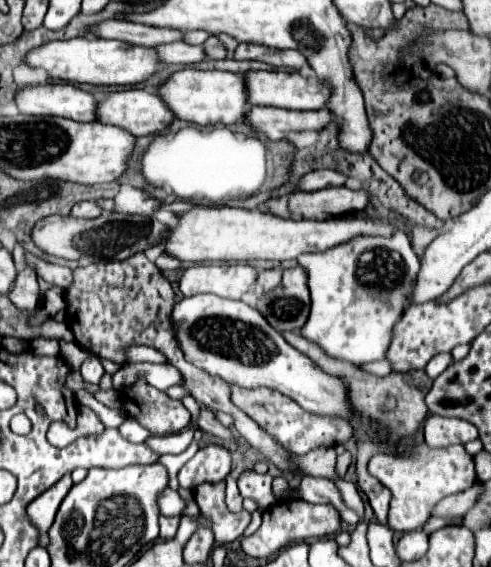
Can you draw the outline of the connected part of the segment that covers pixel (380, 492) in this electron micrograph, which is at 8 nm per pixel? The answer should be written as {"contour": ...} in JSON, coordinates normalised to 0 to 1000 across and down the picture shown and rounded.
{"contour":[[[745,825],[729,829],[725,854],[749,875],[754,892],[758,892],[758,899],[766,907],[766,917],[774,924],[790,924],[790,896],[794,896],[794,878],[798,878],[794,868],[762,840],[754,840],[754,832]]]}

